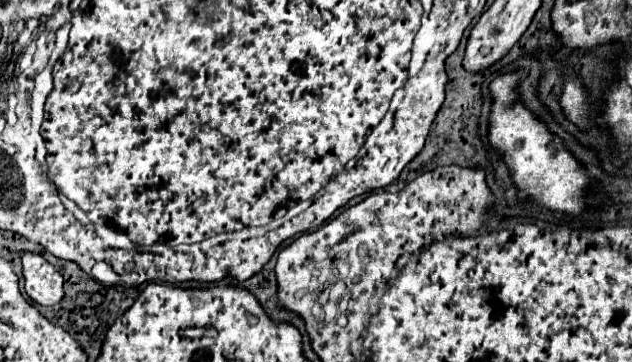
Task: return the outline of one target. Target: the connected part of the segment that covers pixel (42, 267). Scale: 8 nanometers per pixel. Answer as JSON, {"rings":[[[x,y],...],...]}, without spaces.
{"rings":[[[22,250],[20,252],[22,260],[22,272],[26,278],[26,294],[42,306],[52,306],[62,300],[64,290],[62,290],[62,274],[46,262],[40,254]]]}

